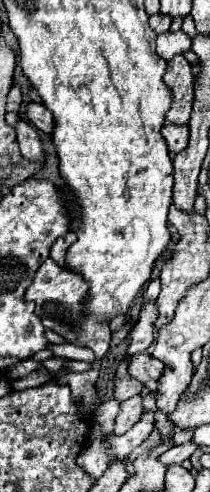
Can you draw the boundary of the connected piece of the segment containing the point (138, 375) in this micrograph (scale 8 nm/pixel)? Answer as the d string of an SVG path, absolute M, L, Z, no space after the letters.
M137 353L129 359L129 375L133 379L137 379L139 383L147 383L147 381L157 381L161 375L163 363L153 359L149 353Z

